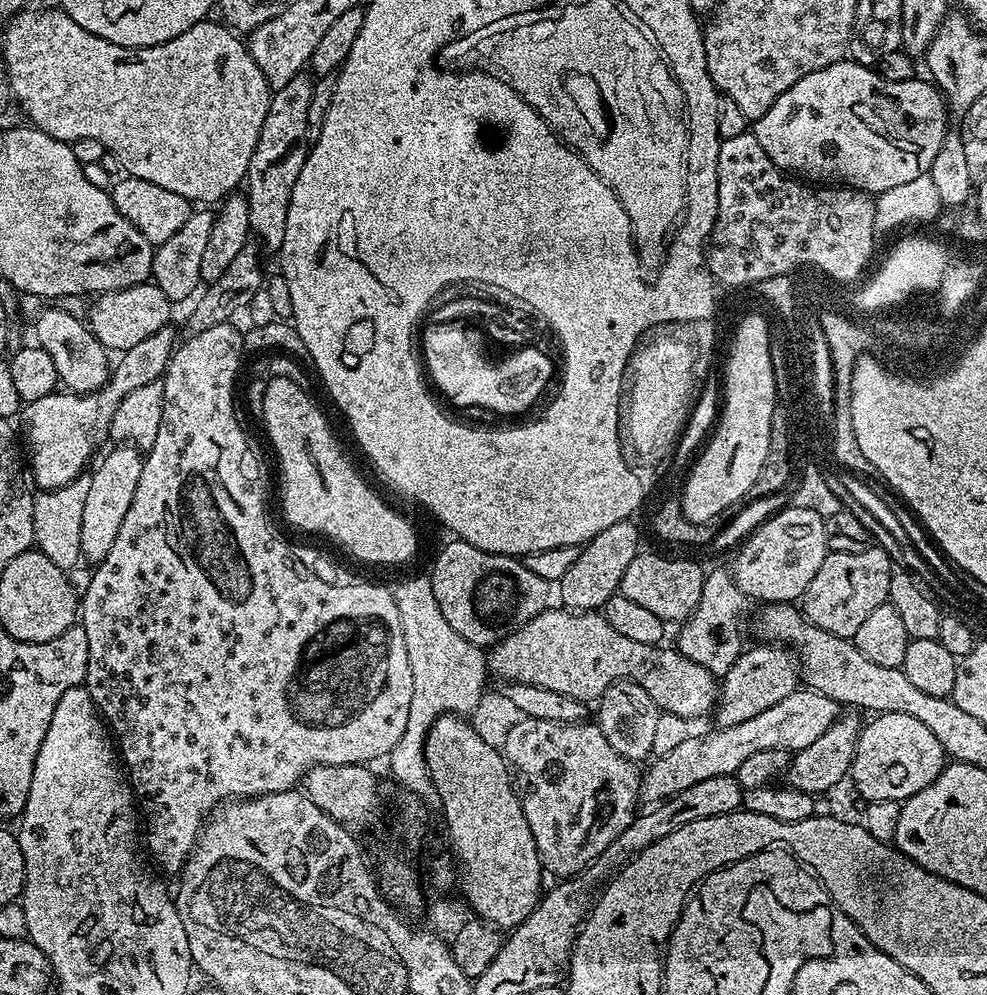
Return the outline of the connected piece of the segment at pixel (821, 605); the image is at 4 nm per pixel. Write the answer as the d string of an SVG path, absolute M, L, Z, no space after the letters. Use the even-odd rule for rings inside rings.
M873 546L861 552L828 552L822 566L811 579L810 584L802 597L802 611L809 624L816 624L822 630L830 634L838 634L851 638L862 626L863 620L878 610L878 606L888 603L888 591L890 590L890 578L894 571L894 563L886 550L879 546Z

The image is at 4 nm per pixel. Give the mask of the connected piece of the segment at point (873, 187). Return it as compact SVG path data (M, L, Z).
M851 58L842 59L822 70L814 70L803 76L798 82L794 82L794 86L790 86L790 90L786 90L786 94L782 94L774 102L774 106L770 106L770 110L766 110L766 114L762 114L762 118L755 120L754 135L758 138L758 143L762 145L762 150L766 150L770 162L777 164L780 171L785 174L795 174L800 178L821 176L824 179L821 181L831 182L836 186L857 188L859 192L869 194L879 194L891 190L894 186L903 186L905 182L910 182L914 178L927 176L930 166L934 162L934 154L938 154L938 150L944 141L944 134L950 128L950 124L948 124L950 113L944 103L943 94L935 84L927 79L924 79L925 81L920 79L913 78L906 82L886 82L886 78L882 78L880 73L873 70L869 65L857 64Z

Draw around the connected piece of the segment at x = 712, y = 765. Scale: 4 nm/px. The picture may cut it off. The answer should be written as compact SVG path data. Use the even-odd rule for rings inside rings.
M807 686L797 687L795 692L786 694L782 702L770 706L770 710L762 710L747 722L738 722L738 726L713 727L713 732L705 736L690 734L684 742L669 753L657 755L647 765L640 778L640 799L645 805L655 806L670 796L676 796L694 782L703 782L706 778L718 778L735 774L738 766L746 762L761 750L786 750L795 754L806 746L811 746L817 738L822 738L830 726L840 719L842 706L837 700L826 698L813 692Z

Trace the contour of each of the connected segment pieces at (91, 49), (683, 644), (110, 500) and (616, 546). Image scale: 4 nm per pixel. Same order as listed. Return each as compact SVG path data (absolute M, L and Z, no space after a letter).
M56 6L25 7L11 17L3 28L2 62L6 66L8 86L15 103L17 100L28 111L28 116L32 119L29 120L31 127L41 128L46 134L69 142L78 138L94 138L97 142L102 142L105 150L120 157L123 171L127 175L137 176L146 182L154 182L154 186L162 186L162 190L170 190L173 194L182 194L182 198L200 206L212 206L208 204L215 205L223 201L224 197L233 195L239 189L236 188L239 184L241 187L245 183L250 166L250 154L254 154L254 146L258 146L258 138L262 134L262 122L266 122L266 110L270 110L273 89L268 87L262 70L258 70L258 62L254 62L247 43L233 29L220 22L215 24L212 18L205 18L190 26L190 30L178 34L178 38L170 38L170 42L162 42L158 46L149 48L127 48L118 46L114 42L106 42L106 38L98 38L98 34L90 34L90 30L78 26L74 18L70 18Z
M727 567L709 571L704 578L698 606L679 625L680 633L674 641L675 647L683 656L690 658L690 662L698 662L698 666L705 668L711 676L723 678L730 666L734 666L740 653L745 651L744 632L746 636L748 605L749 598L738 588L733 573Z
M120 442L104 456L100 465L97 463L90 472L90 491L86 497L86 507L82 510L82 542L80 555L92 566L100 563L110 554L110 546L114 546L114 538L118 538L118 530L126 519L126 510L130 510L130 502L134 502L134 490L138 490L138 478L142 478L144 456L141 449Z
M631 519L614 522L614 526L606 526L606 530L594 534L594 538L580 548L574 566L570 566L570 570L566 570L559 581L563 607L578 612L600 610L612 595L619 593L626 566L630 566L630 562L634 562L641 551L640 532L632 523Z

